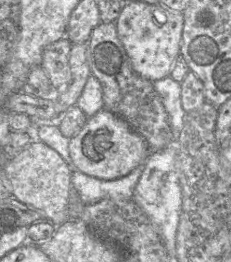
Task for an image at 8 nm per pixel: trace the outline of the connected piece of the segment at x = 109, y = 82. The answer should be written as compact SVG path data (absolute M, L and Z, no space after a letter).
M101 22L93 29L87 42L87 60L91 74L101 84L104 109L124 119L146 140L151 151L164 149L174 139L168 114L153 82L132 69L114 22Z

